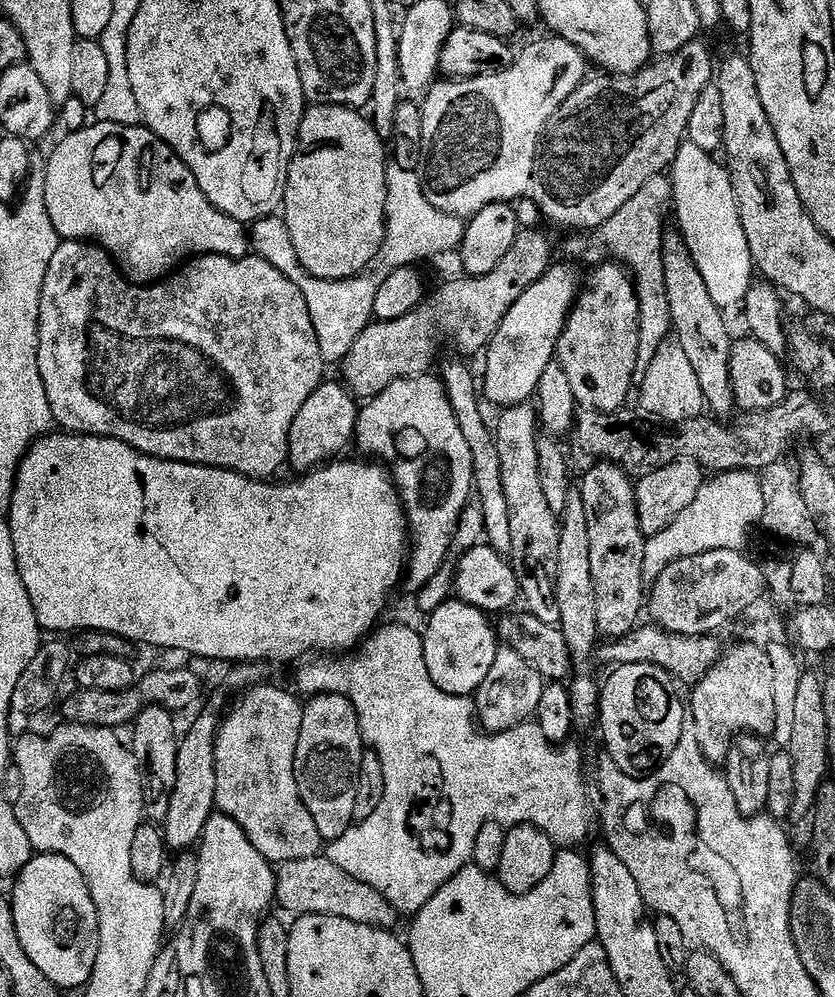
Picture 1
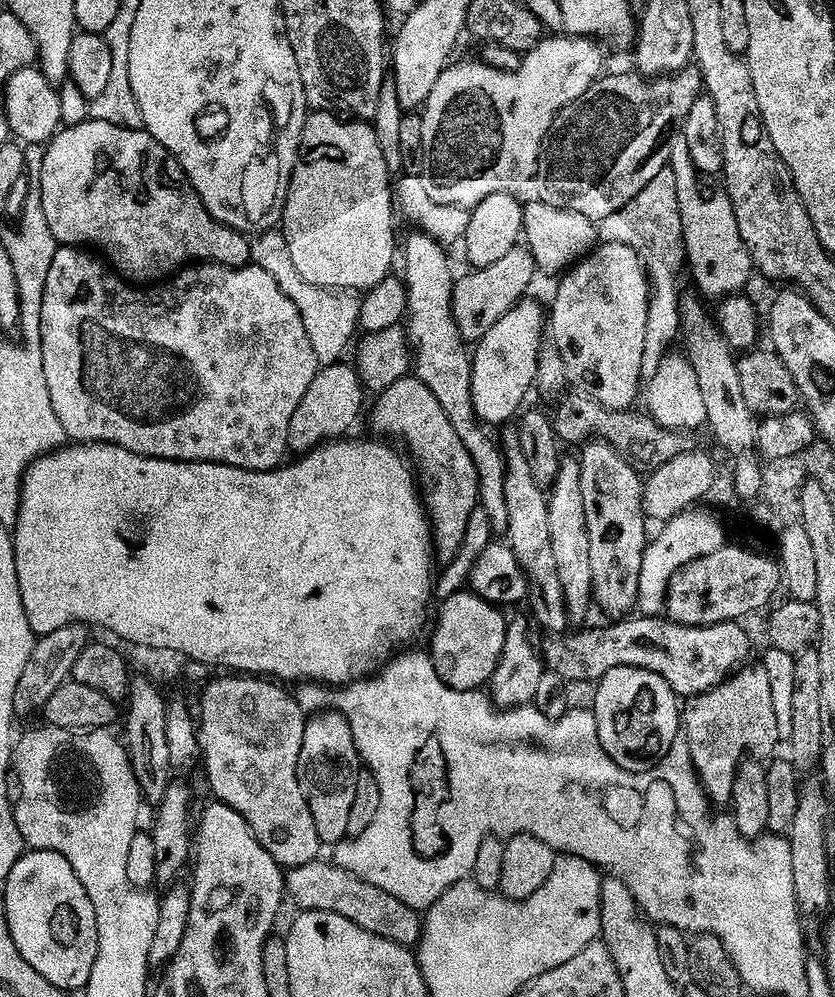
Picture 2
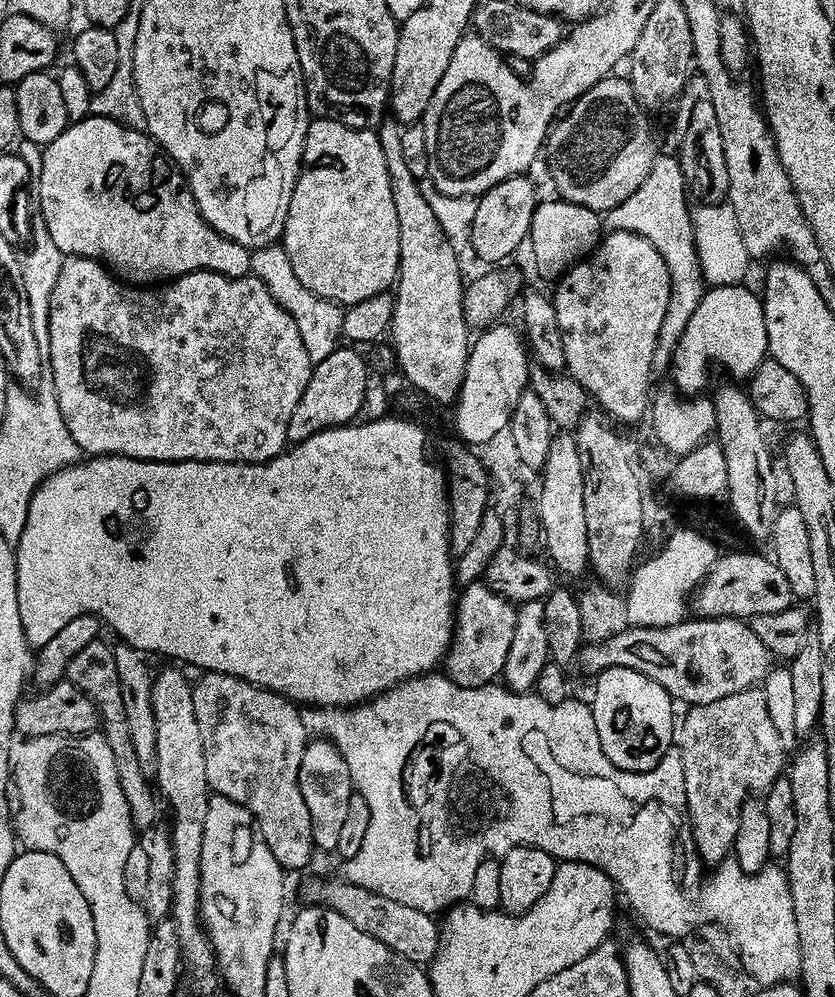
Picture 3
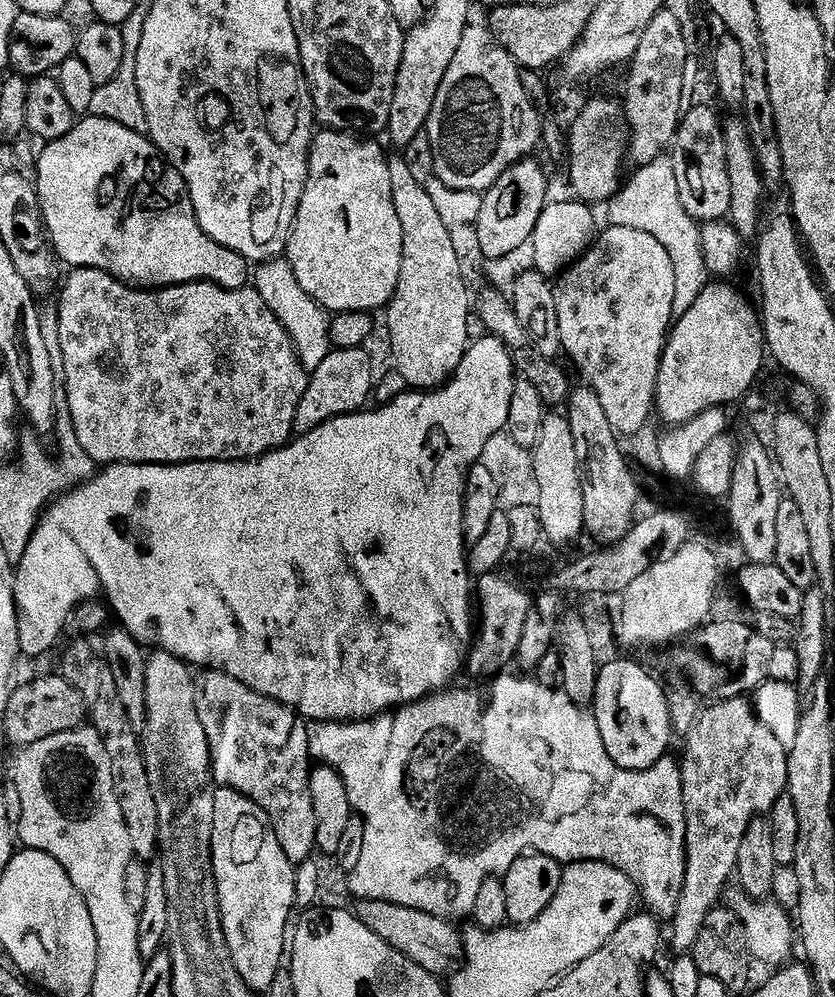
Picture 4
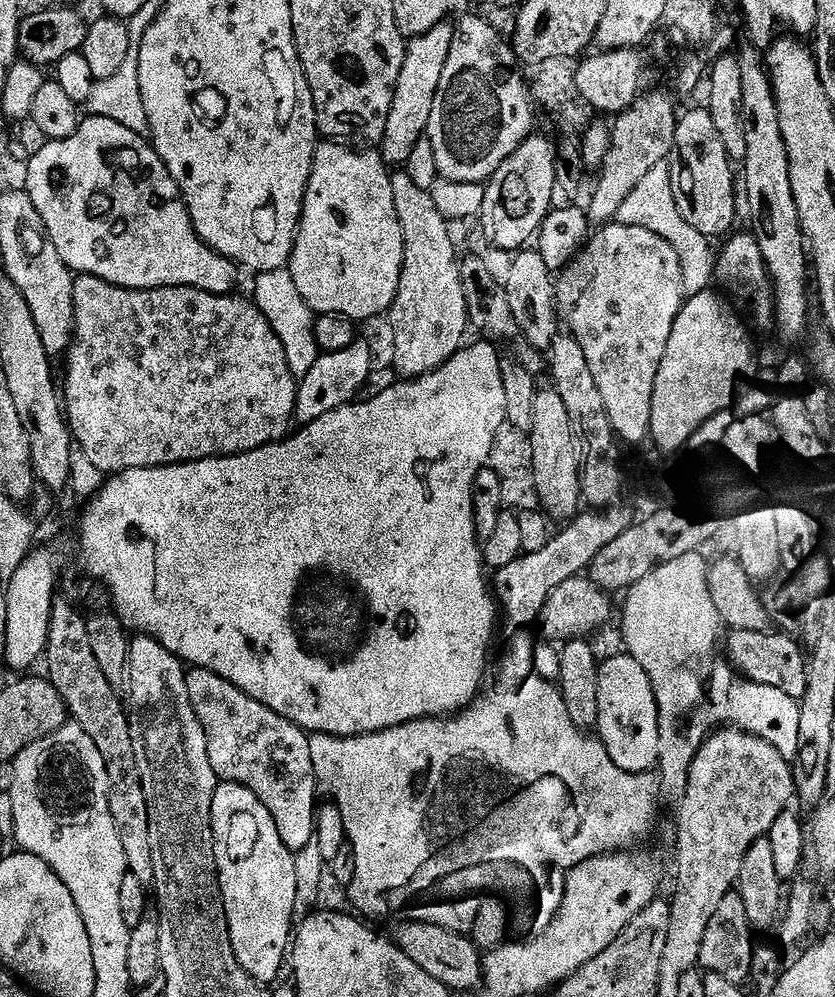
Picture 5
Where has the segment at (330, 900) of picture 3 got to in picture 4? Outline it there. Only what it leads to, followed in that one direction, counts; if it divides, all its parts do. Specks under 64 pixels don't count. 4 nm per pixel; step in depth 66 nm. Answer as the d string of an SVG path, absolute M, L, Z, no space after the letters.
M362 900L355 905L354 914L367 928L374 930L382 942L394 946L398 954L410 958L422 970L431 972L440 978L451 973L461 963L464 955L464 937L461 929L453 921L444 920L434 914L426 914L422 910L410 910L410 906L398 906L381 900Z

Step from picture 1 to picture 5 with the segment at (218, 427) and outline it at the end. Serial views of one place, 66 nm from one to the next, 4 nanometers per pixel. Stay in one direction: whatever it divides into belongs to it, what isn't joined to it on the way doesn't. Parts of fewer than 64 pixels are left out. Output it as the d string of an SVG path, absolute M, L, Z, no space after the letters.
M81 275L73 279L72 285L76 330L72 347L66 353L68 377L62 380L62 400L66 405L66 419L73 441L102 473L119 474L135 468L161 468L167 464L185 464L211 456L237 456L267 444L277 444L289 435L296 414L298 380L286 362L282 342L278 342L270 322L266 322L262 310L258 310L251 299L243 300L240 294L215 296L209 292L199 292L197 288L119 288L102 278Z

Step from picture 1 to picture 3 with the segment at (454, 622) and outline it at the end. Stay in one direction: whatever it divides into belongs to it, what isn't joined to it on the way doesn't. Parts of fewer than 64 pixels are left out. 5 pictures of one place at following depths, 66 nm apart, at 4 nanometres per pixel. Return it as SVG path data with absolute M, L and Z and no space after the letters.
M487 583L467 585L458 596L456 632L446 657L448 679L463 688L484 688L497 683L504 675L514 630L518 630L517 605L489 588Z

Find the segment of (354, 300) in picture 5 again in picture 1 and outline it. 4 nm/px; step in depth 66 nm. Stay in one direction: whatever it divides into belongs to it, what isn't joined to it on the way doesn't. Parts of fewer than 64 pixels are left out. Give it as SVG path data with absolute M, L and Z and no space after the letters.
M317 104L305 111L300 120L300 134L296 145L296 154L292 158L292 164L288 167L288 181L284 187L284 203L282 205L282 219L286 222L290 242L294 242L294 256L298 258L299 267L320 280L351 280L363 273L364 268L372 259L381 255L384 247L384 231L388 225L386 214L386 202L388 201L388 187L386 186L386 174L390 167L389 157L386 155L386 140L376 131L375 124L367 115L361 114L355 108L342 108L339 104Z

